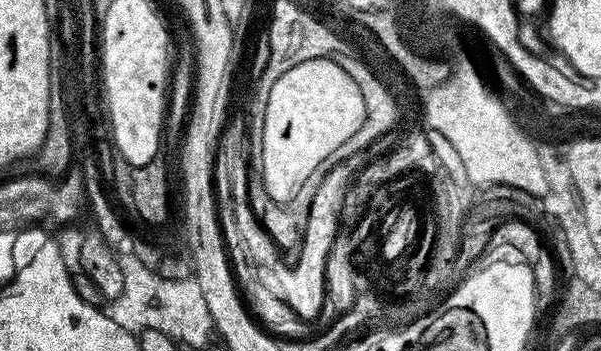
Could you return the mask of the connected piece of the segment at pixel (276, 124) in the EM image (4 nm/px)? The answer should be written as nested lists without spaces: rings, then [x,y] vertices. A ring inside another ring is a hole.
[[[331,57],[305,61],[281,73],[269,89],[269,97],[271,101],[265,109],[263,126],[263,184],[273,201],[287,205],[290,199],[298,197],[299,190],[307,182],[312,182],[311,174],[322,168],[329,153],[361,129],[361,121],[367,119],[365,100],[361,97],[361,89],[357,89],[357,81],[353,81],[353,77],[349,77],[349,73],[345,73],[339,62]]]

